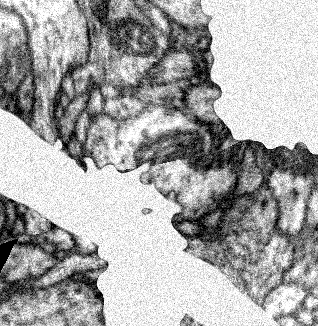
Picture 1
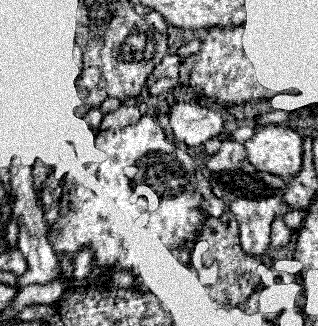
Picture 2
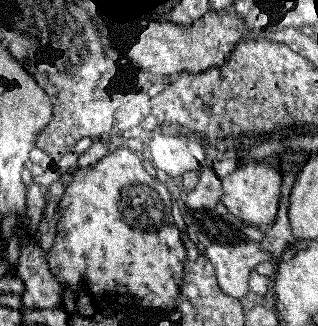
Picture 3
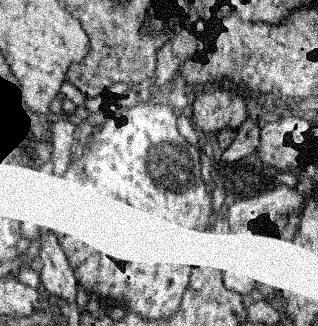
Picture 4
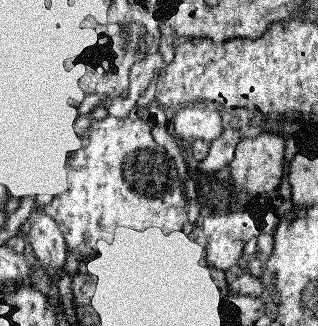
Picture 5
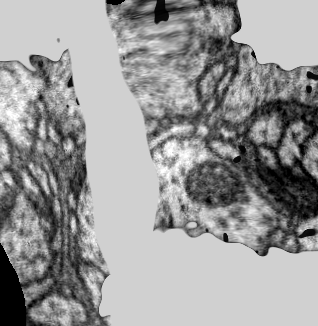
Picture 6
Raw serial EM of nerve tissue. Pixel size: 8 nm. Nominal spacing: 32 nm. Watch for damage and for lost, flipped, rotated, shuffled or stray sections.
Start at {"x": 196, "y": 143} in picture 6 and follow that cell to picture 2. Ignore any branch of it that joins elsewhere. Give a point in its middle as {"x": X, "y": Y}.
{"x": 127, "y": 188}

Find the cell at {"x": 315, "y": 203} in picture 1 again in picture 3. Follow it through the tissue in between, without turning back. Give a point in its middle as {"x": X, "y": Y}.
{"x": 258, "y": 283}

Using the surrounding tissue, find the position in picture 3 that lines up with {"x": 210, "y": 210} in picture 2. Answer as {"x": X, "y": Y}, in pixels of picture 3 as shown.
{"x": 186, "y": 251}

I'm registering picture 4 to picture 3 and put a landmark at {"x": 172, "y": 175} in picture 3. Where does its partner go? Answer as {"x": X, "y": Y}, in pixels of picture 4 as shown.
{"x": 208, "y": 134}

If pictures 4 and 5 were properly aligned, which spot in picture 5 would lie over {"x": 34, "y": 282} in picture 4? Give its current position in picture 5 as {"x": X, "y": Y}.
{"x": 21, "y": 246}

